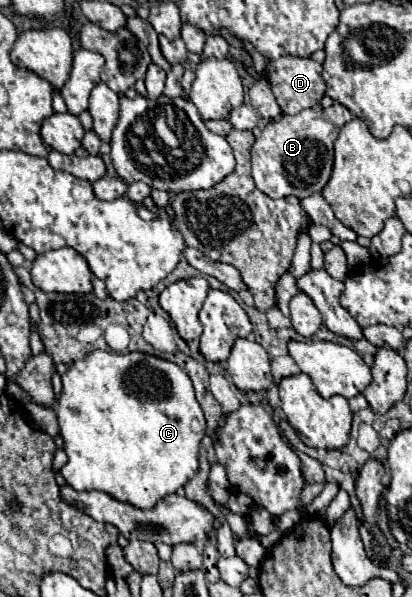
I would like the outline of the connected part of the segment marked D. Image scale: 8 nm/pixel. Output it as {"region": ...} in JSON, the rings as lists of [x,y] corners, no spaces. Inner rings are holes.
{"region":[[[281,56],[277,60],[267,60],[265,76],[271,84],[271,90],[277,98],[277,104],[283,114],[299,114],[305,108],[313,108],[325,96],[325,80],[323,80],[323,66],[313,58],[299,58],[299,56]]]}

